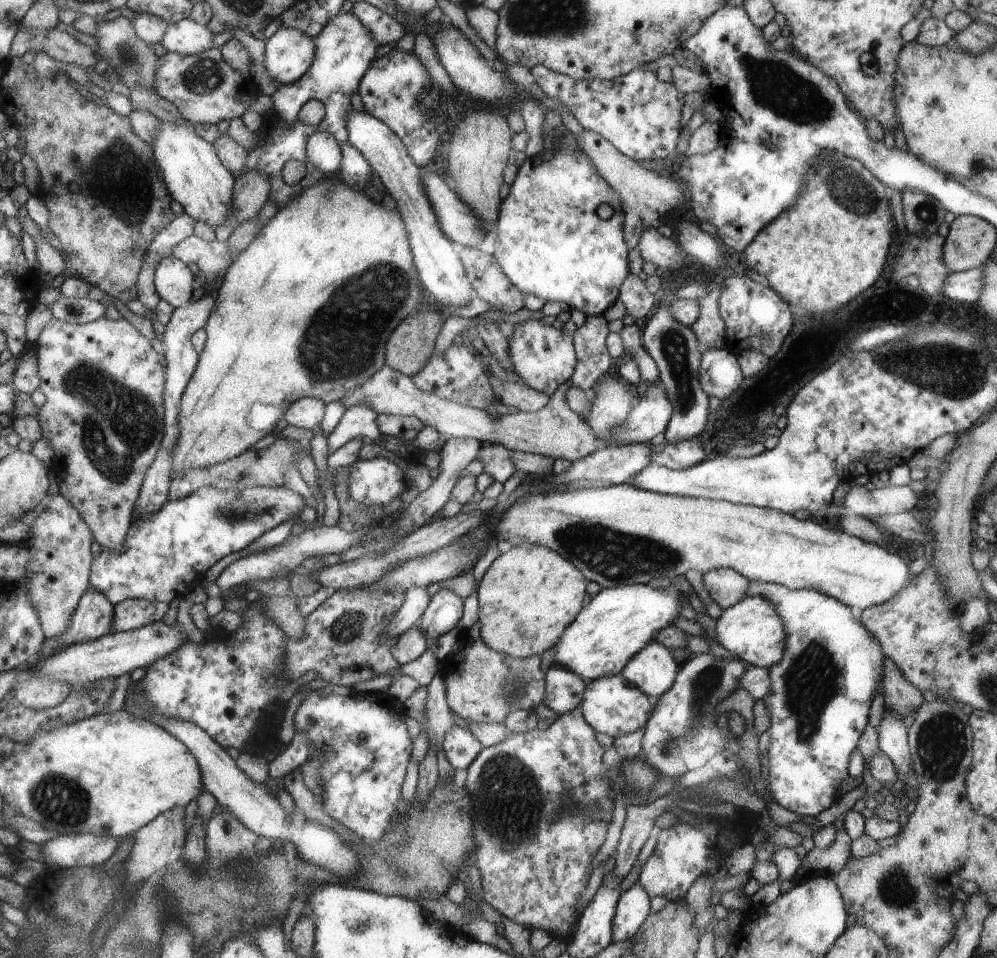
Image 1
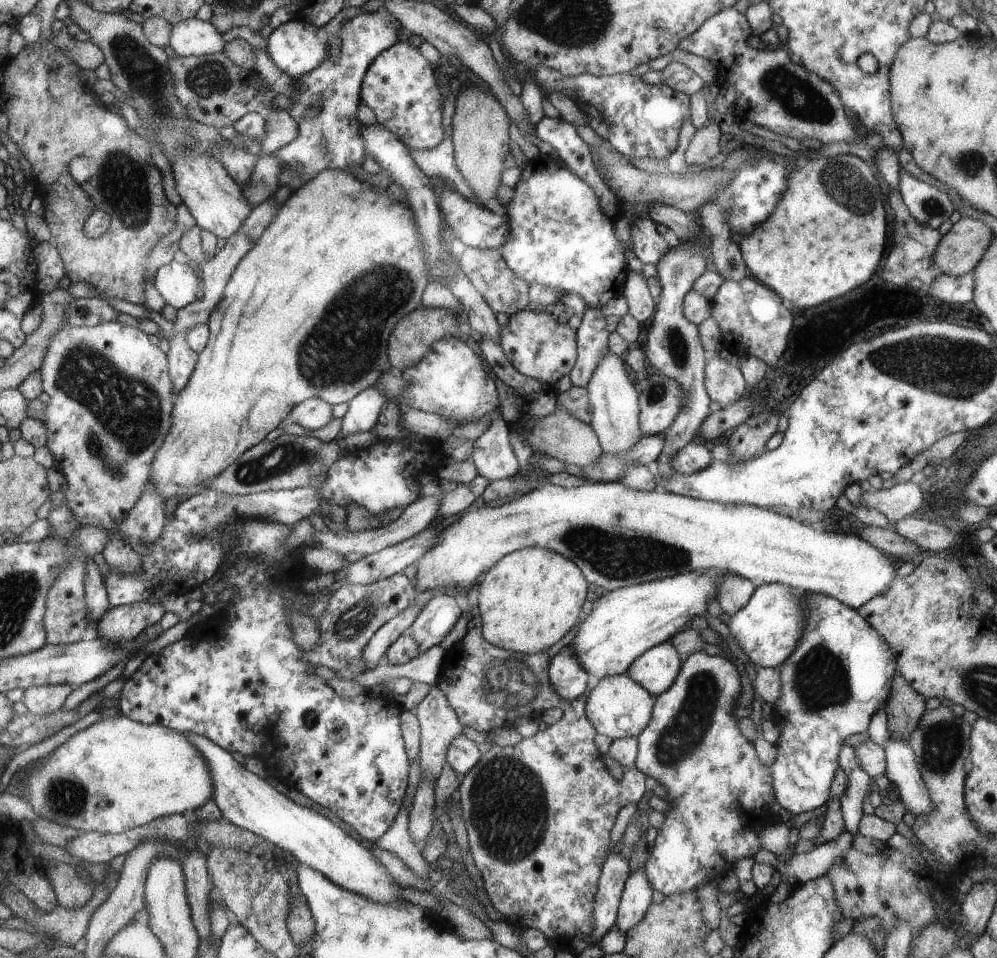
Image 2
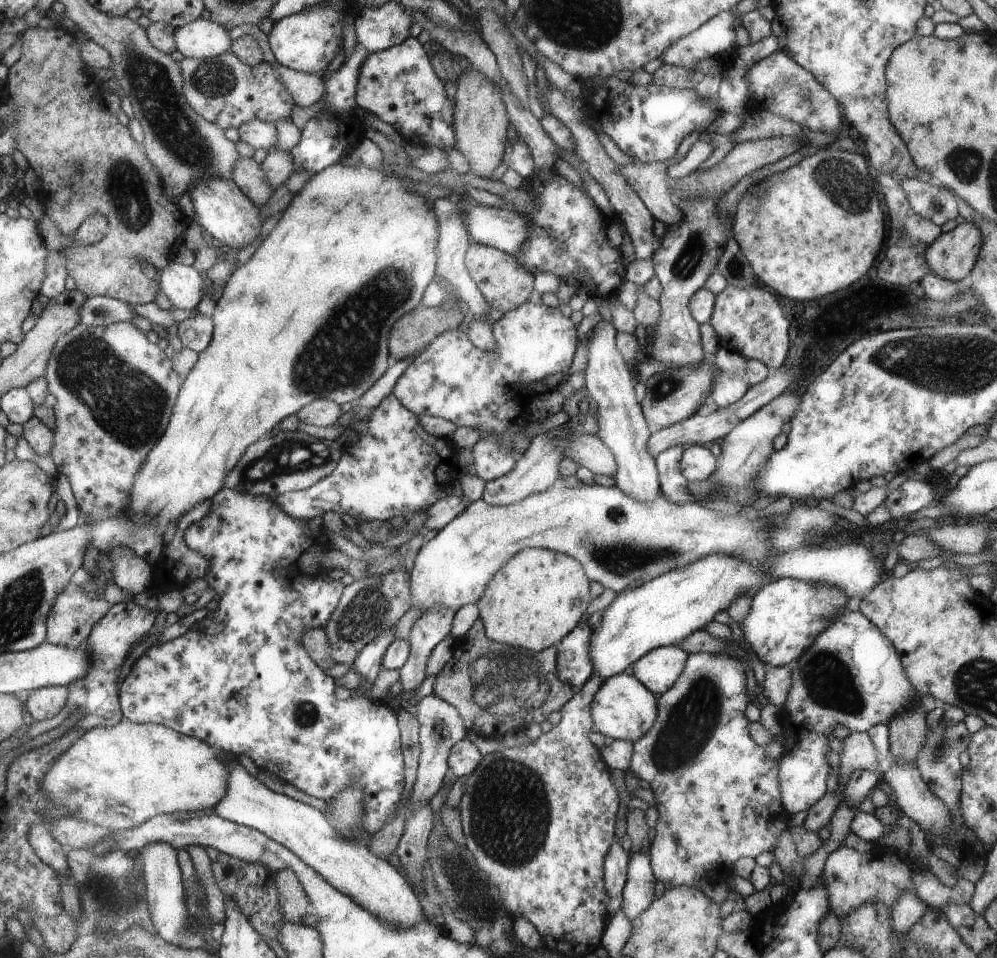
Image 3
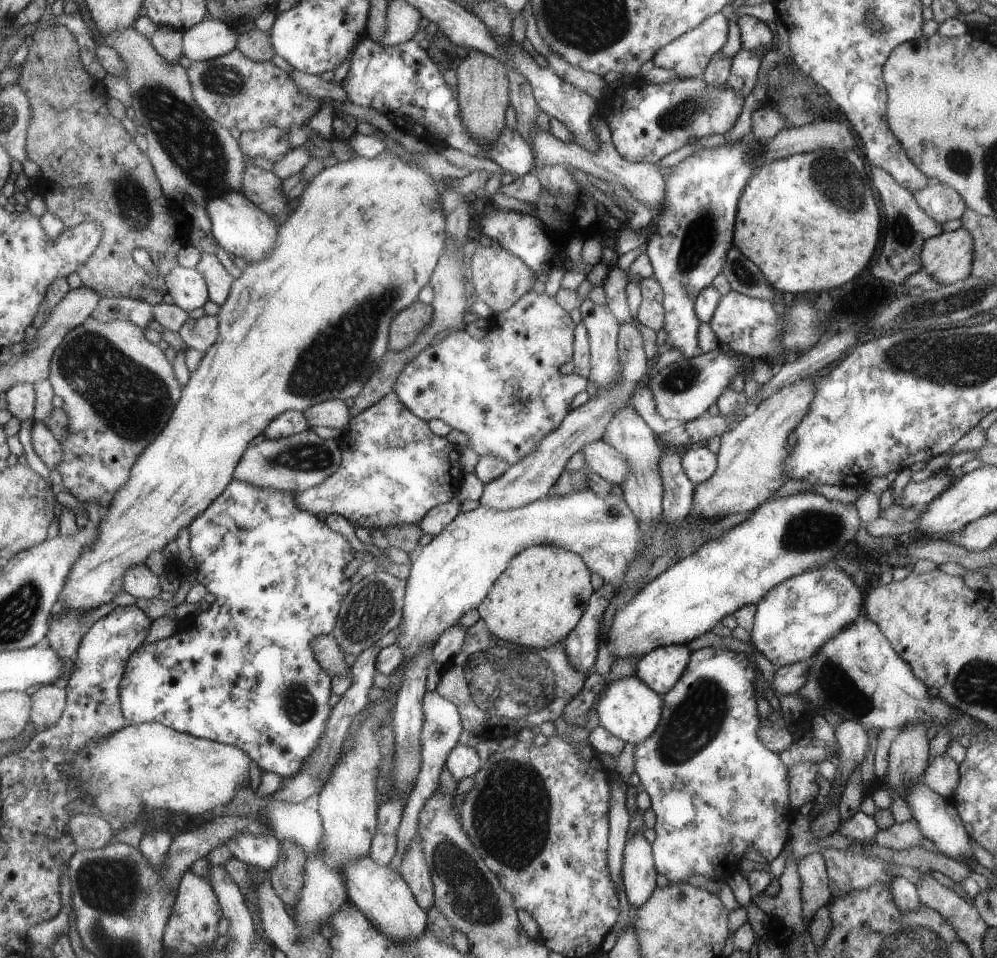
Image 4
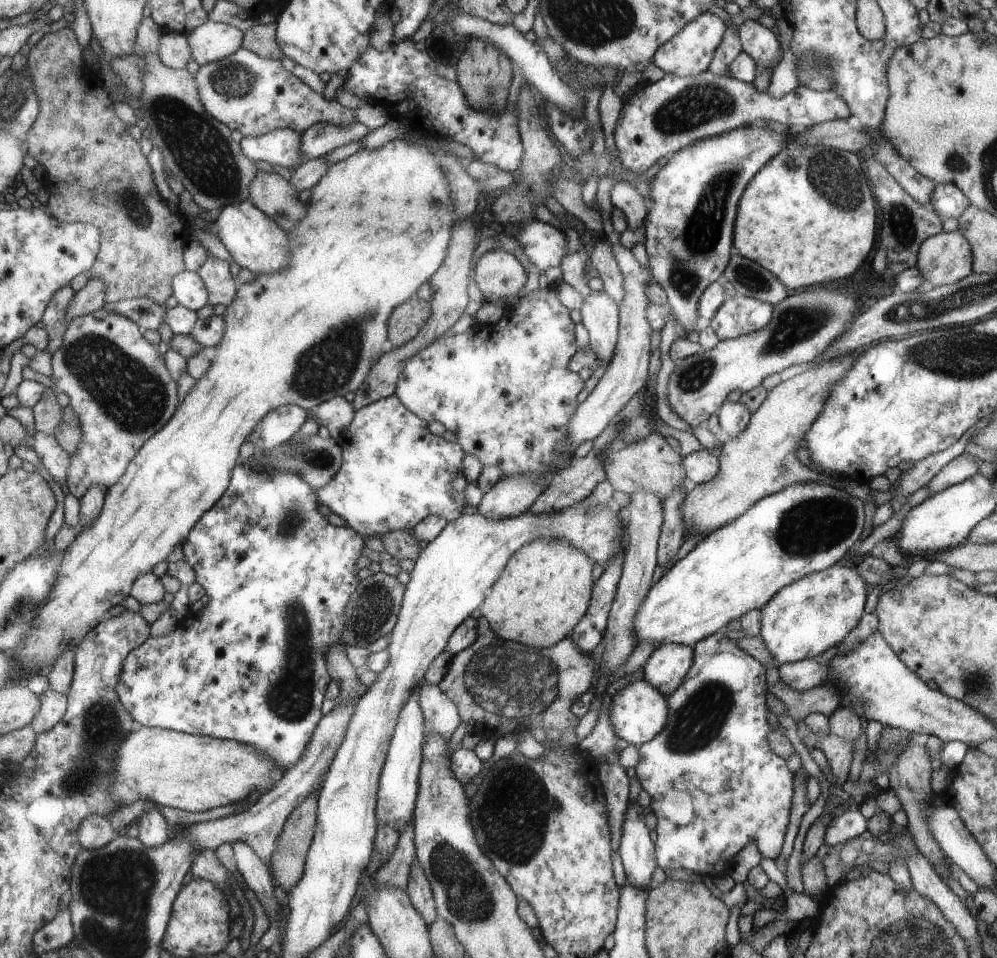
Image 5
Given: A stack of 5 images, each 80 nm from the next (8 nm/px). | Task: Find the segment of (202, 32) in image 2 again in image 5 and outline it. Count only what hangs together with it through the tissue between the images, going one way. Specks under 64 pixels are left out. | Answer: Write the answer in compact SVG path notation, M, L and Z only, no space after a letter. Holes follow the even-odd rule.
M208 20L189 32L187 37L191 58L201 67L234 54L242 47L243 31Z

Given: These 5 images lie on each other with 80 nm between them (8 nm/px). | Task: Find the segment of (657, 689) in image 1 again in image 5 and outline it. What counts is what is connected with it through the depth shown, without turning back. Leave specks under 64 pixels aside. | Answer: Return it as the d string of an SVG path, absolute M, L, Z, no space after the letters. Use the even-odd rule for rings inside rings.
M660 644L642 667L643 678L668 697L684 683L693 666L693 658L693 647Z

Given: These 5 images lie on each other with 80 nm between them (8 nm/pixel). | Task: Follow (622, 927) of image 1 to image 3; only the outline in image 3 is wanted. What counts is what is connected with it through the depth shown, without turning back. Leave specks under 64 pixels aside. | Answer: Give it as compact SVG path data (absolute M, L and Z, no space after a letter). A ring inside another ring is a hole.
M630 852L621 907L631 920L643 913L657 897L654 889L656 882L649 853Z

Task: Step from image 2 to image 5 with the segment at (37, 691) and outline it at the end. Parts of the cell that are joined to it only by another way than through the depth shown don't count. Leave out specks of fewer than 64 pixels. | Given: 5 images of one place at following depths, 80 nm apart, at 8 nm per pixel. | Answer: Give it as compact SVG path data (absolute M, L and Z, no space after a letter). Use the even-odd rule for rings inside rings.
M49 688L39 697L41 698L41 707L30 724L37 735L52 730L62 720L67 709L67 695L57 693Z

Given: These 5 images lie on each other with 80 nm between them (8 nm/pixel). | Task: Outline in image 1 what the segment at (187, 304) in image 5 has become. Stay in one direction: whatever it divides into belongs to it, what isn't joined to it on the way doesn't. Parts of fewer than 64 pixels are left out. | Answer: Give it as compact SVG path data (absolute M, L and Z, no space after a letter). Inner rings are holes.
M174 256L164 257L156 266L154 284L162 302L170 304L172 309L185 307L196 288L188 264Z

